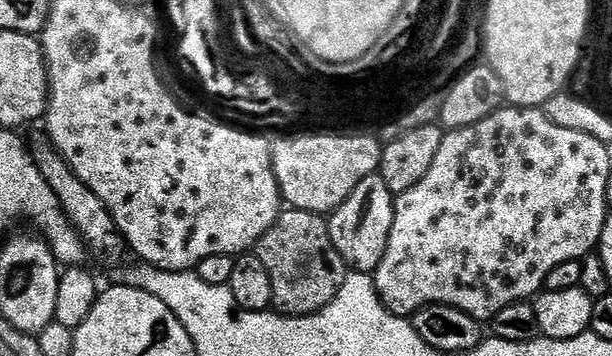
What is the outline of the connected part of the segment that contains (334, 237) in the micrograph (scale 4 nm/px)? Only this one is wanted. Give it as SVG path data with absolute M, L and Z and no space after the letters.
M380 176L365 178L347 196L347 200L328 215L329 244L334 255L337 254L349 265L350 271L359 274L372 274L387 252L387 240L391 236L393 223L394 194L383 184Z

